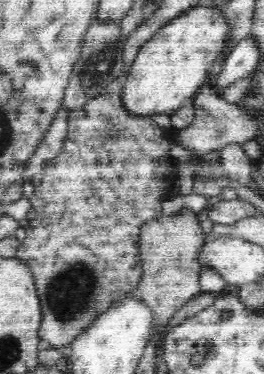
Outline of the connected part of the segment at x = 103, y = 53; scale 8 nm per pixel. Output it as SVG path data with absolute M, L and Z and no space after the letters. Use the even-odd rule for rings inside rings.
M93 21L85 33L81 54L73 66L71 76L68 80L63 108L81 109L89 100L105 93L105 88L115 79L123 79L128 73L124 70L123 52L125 46L125 35L121 31L121 21L110 23L99 23Z

